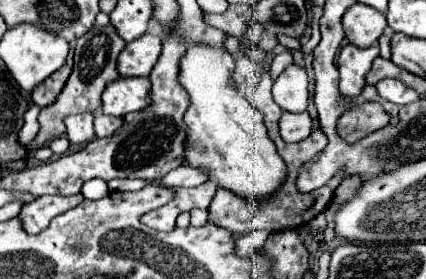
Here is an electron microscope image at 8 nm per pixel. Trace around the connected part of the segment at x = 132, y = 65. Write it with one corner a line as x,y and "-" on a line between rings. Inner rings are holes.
144,34
124,46
118,56
118,72
124,78
148,76
162,52
162,40
154,34

